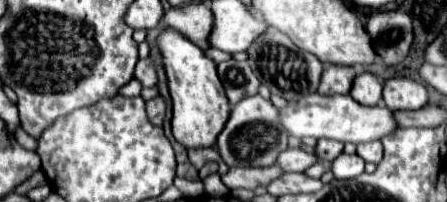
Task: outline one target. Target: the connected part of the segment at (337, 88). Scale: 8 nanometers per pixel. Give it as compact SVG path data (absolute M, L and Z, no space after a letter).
M326 64L318 92L320 94L348 94L352 88L352 80L356 76L354 66L338 66L338 64Z

